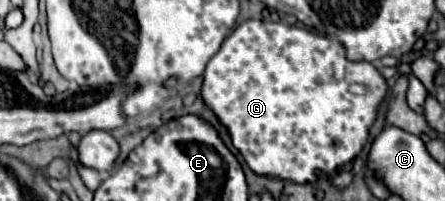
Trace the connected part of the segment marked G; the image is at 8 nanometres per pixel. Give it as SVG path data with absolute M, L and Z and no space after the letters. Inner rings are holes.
M248 19L248 21L240 23L232 31L232 35L224 39L222 47L218 49L218 53L208 61L206 71L204 71L204 81L202 81L202 101L218 117L218 121L228 129L232 145L240 151L240 155L244 157L246 165L256 175L272 177L272 179L280 179L280 181L292 181L292 183L300 183L300 185L302 183L314 183L314 181L318 181L320 179L318 173L328 173L328 175L338 173L346 163L350 163L362 151L362 147L368 141L370 127L376 121L378 107L384 101L386 93L388 93L388 85L386 85L386 79L382 77L382 73L378 71L378 67L374 63L368 63L368 61L360 61L360 63L348 61L346 59L346 49L344 49L344 45L340 41L330 39L326 35L320 35L320 33L314 33L314 31L308 31L304 27L286 25L286 23L280 23L280 21L278 23L274 23L274 21L262 21L262 19ZM348 83L364 83L368 87L368 93L362 95L362 97L350 95L348 93Z

